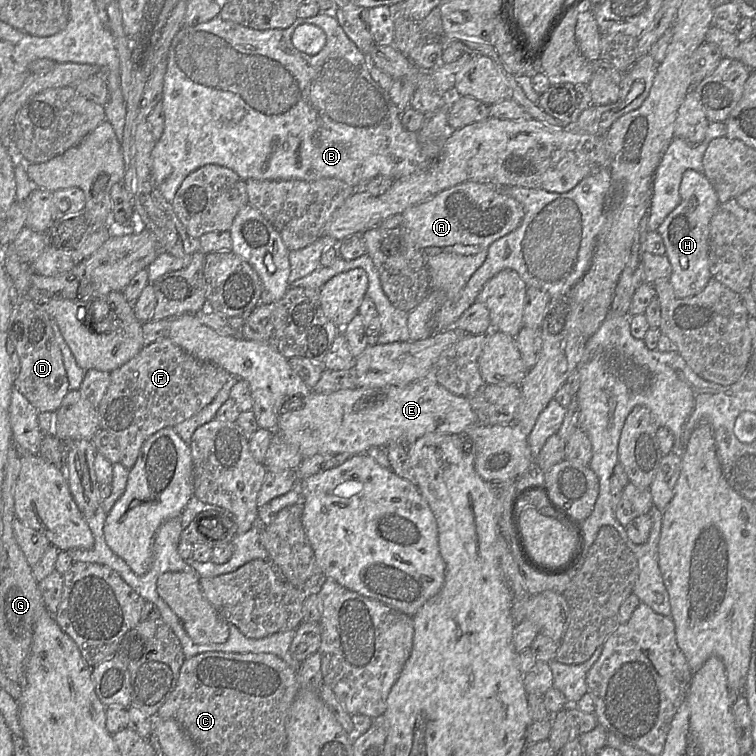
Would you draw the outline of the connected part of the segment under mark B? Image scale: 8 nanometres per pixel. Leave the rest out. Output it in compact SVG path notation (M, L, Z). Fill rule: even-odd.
M336 9L320 12L309 18L297 18L286 29L255 30L227 21L221 17L196 26L182 26L173 38L168 52L167 71L164 77L163 110L165 125L162 136L155 142L151 153L153 176L163 197L173 201L184 179L195 170L216 164L233 170L242 180L303 180L313 181L331 177L344 181L355 187L362 188L370 179L385 175L398 179L421 172L432 166L437 160L443 143L420 143L417 133L407 131L401 122L402 113L392 102L389 91L383 90L370 75L370 61L358 47L349 39L336 17ZM310 24L321 28L326 35L326 43L316 55L307 55L298 51L293 43L294 31L301 25Z

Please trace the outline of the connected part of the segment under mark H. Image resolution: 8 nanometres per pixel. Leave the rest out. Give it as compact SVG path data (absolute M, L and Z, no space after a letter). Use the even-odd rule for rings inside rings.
M687 169L681 179L680 203L657 228L663 239L665 255L672 270L669 282L679 298L693 296L702 291L712 275L709 269L710 221L719 205L718 196L704 173Z

